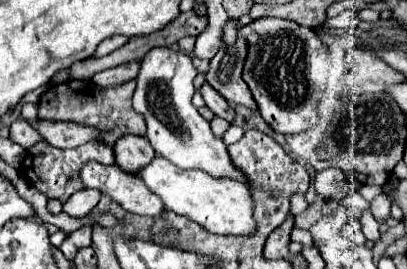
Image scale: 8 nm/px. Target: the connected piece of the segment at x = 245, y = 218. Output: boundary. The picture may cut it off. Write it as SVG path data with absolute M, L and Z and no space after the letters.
M157 156L149 166L145 166L139 176L141 180L145 180L147 188L163 200L169 210L187 216L211 234L249 236L257 232L253 218L253 198L249 194L249 188L237 180L217 180L201 170L181 170L161 156Z

